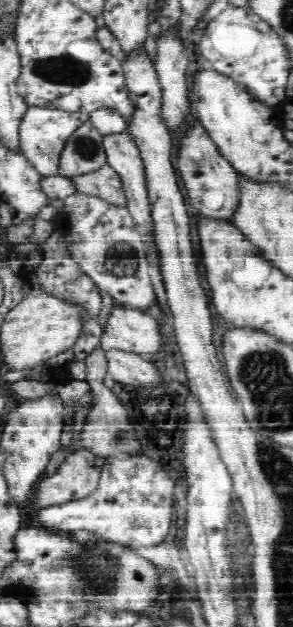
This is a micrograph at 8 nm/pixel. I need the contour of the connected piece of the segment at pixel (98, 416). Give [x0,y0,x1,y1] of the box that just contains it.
[46,350,142,476]

